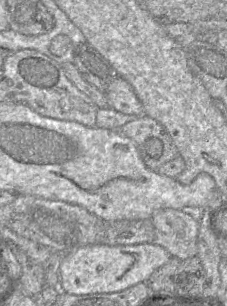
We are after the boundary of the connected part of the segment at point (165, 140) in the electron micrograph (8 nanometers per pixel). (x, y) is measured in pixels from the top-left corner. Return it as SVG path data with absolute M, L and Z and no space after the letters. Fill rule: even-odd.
M141 115L117 131L135 143L144 164L153 171L179 156L168 131L151 117Z

